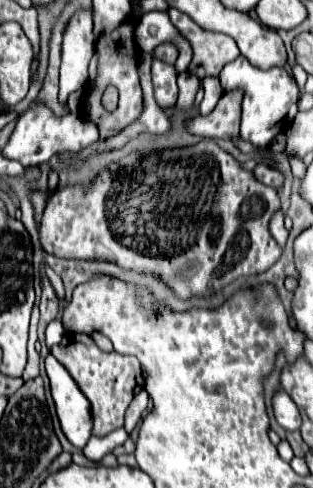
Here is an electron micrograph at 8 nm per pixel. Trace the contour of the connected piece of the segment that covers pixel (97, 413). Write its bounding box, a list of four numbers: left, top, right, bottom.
[51,335,141,435]

